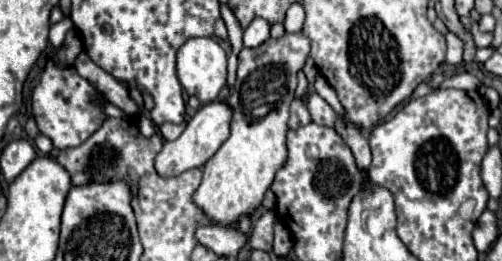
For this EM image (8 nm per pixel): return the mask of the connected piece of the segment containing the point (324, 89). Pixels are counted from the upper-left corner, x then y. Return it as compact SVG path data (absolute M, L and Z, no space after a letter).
M316 76L316 84L314 84L314 88L316 88L316 92L318 92L318 94L320 94L320 96L334 108L334 112L336 112L338 118L344 118L344 116L346 116L346 112L344 112L344 108L342 108L342 104L340 104L336 92L332 90L332 86L330 86L322 76Z

